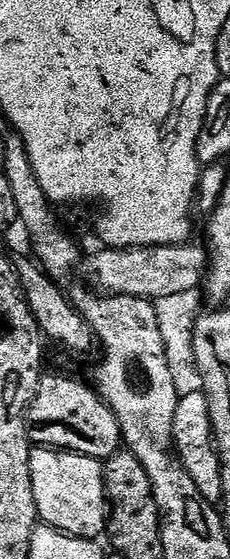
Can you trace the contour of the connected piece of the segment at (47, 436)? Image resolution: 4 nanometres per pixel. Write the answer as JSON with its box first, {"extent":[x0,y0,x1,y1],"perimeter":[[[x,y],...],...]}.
{"extent":[26,374,123,460],"perimeter":[[[43,374],[38,383],[38,392],[30,406],[30,412],[26,415],[26,432],[31,444],[40,447],[52,447],[59,451],[75,451],[81,455],[87,455],[93,459],[107,460],[116,454],[123,446],[122,430],[118,419],[112,413],[112,409],[99,397],[89,382],[81,383],[70,375]]]}

